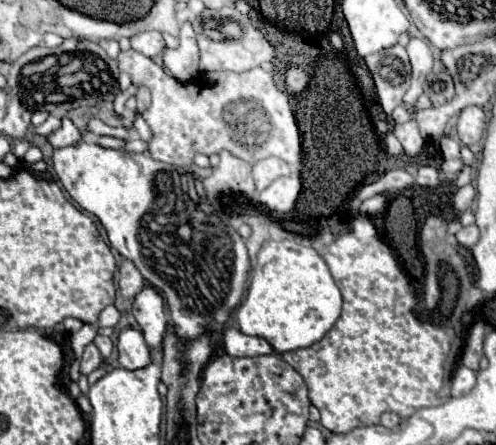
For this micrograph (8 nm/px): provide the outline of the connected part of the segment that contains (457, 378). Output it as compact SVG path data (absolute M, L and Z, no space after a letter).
M460 365L460 367L454 371L450 395L452 395L452 397L466 395L474 385L476 385L476 371L472 371L472 369L468 369L468 367Z

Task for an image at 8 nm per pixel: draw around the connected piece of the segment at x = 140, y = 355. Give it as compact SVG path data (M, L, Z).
M124 329L118 339L118 353L120 353L120 365L128 371L144 369L152 363L150 349L144 341L144 335L136 329Z

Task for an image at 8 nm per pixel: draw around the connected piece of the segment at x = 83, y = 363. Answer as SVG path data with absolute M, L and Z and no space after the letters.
M88 343L86 349L84 349L84 355L82 355L82 359L80 359L80 371L82 371L84 375L88 375L88 373L92 373L100 363L102 363L102 355L100 355L98 347L96 347L94 343Z

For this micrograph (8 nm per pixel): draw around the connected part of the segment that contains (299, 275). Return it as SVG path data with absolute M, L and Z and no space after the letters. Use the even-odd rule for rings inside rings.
M282 239L282 241L266 241L258 251L258 259L248 281L248 291L244 301L238 307L236 317L242 333L262 337L274 347L274 351L286 353L286 351L296 351L318 343L340 317L340 309L342 309L342 295L324 259L312 247L296 245L294 241Z

